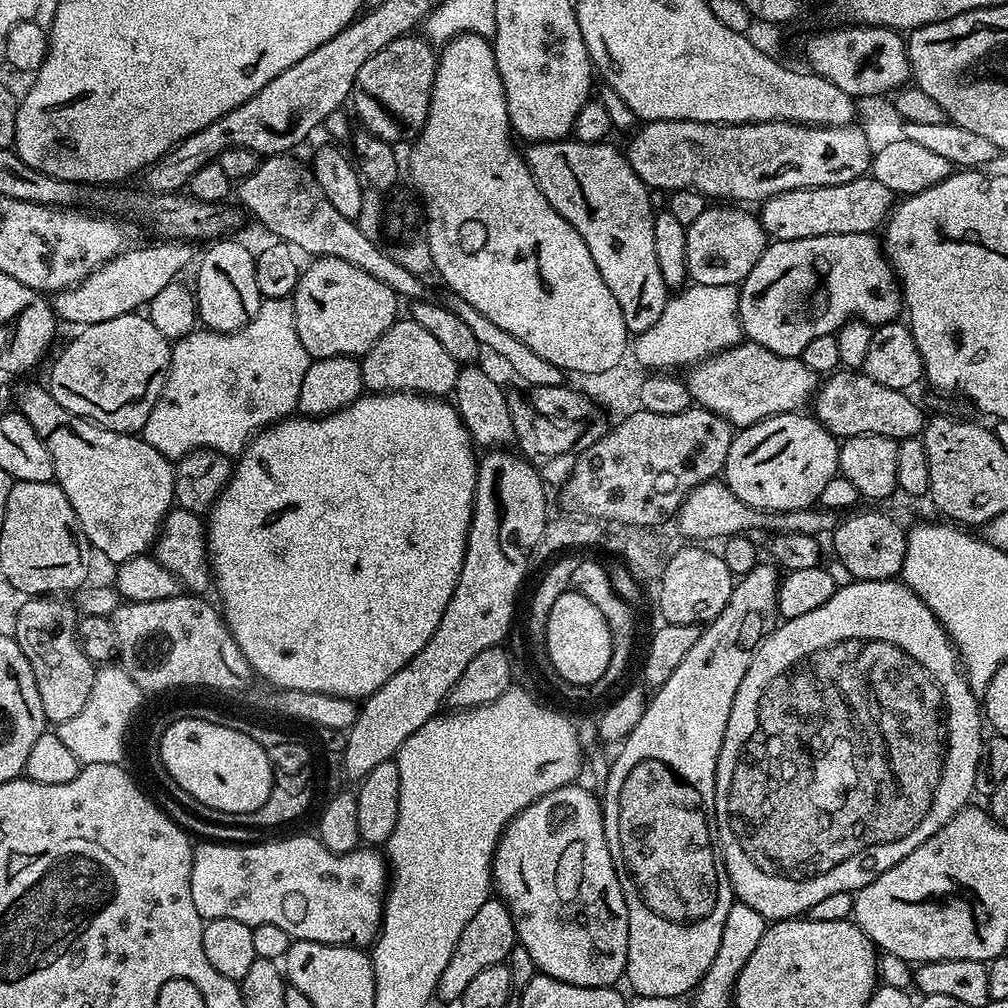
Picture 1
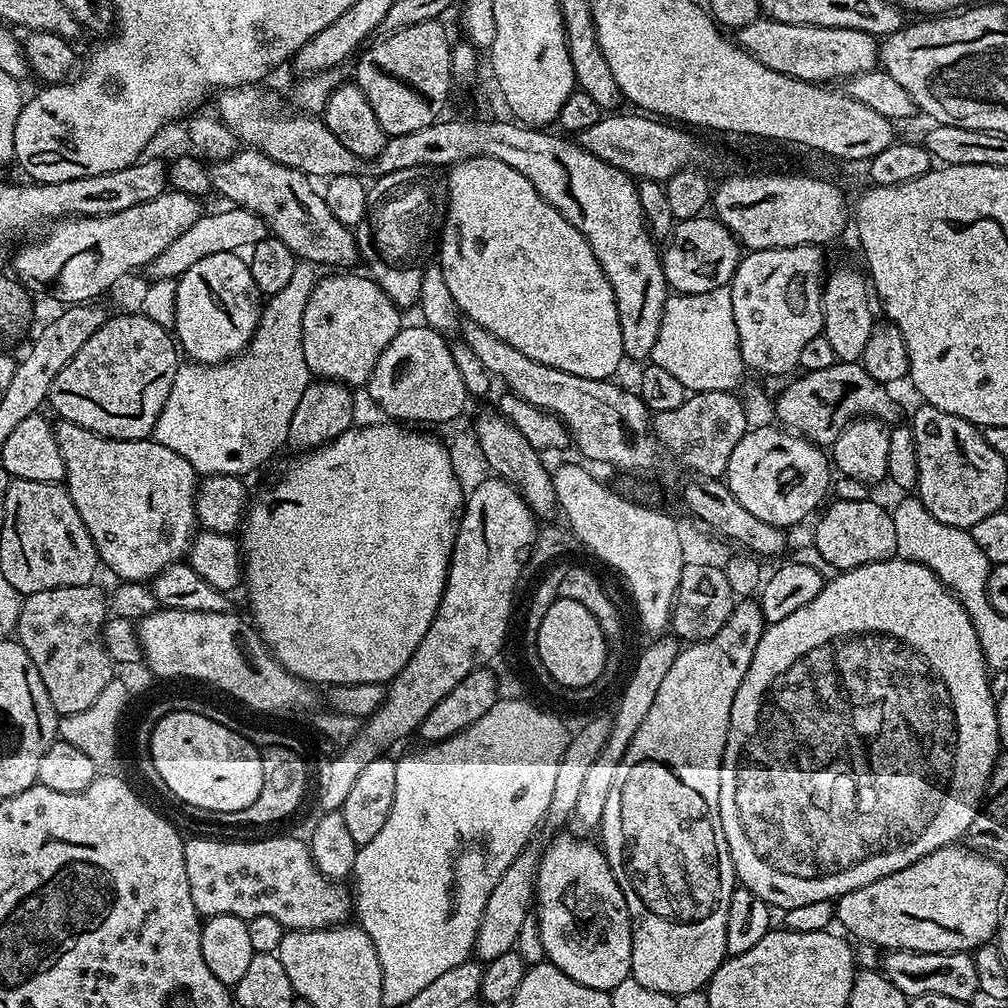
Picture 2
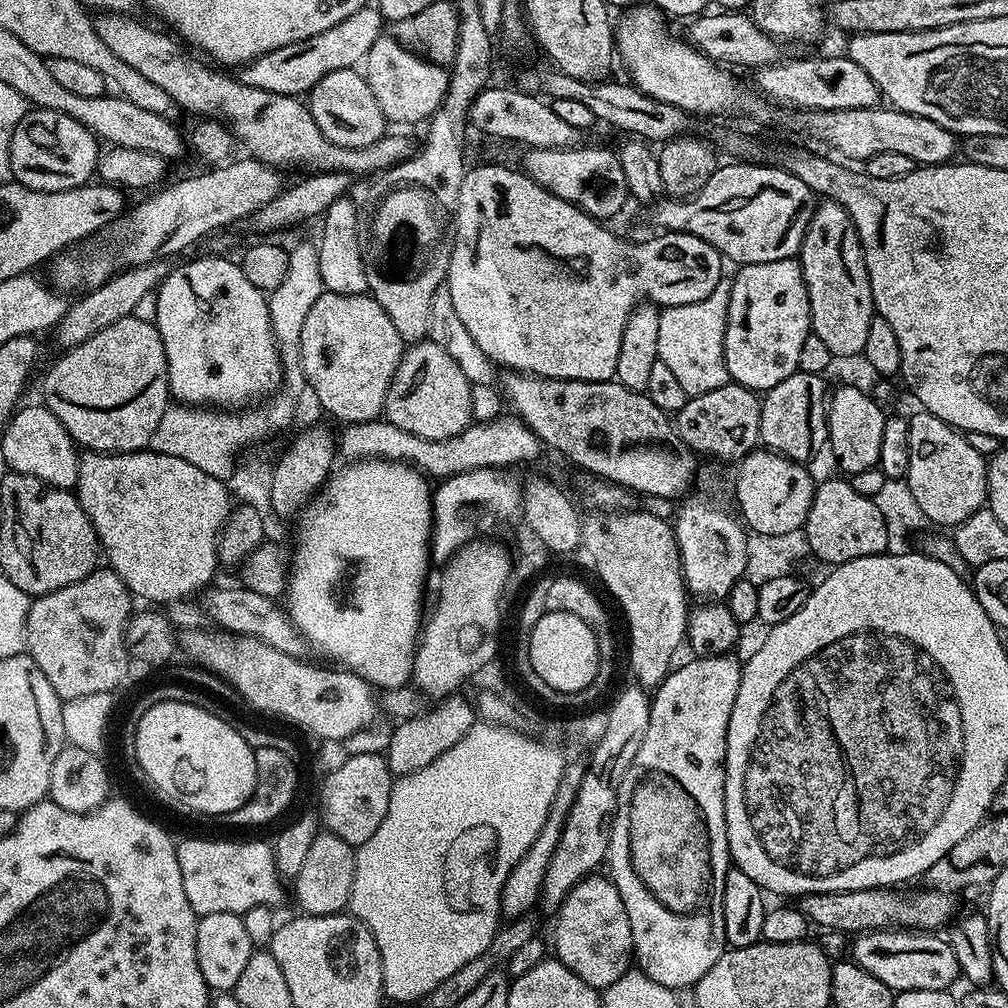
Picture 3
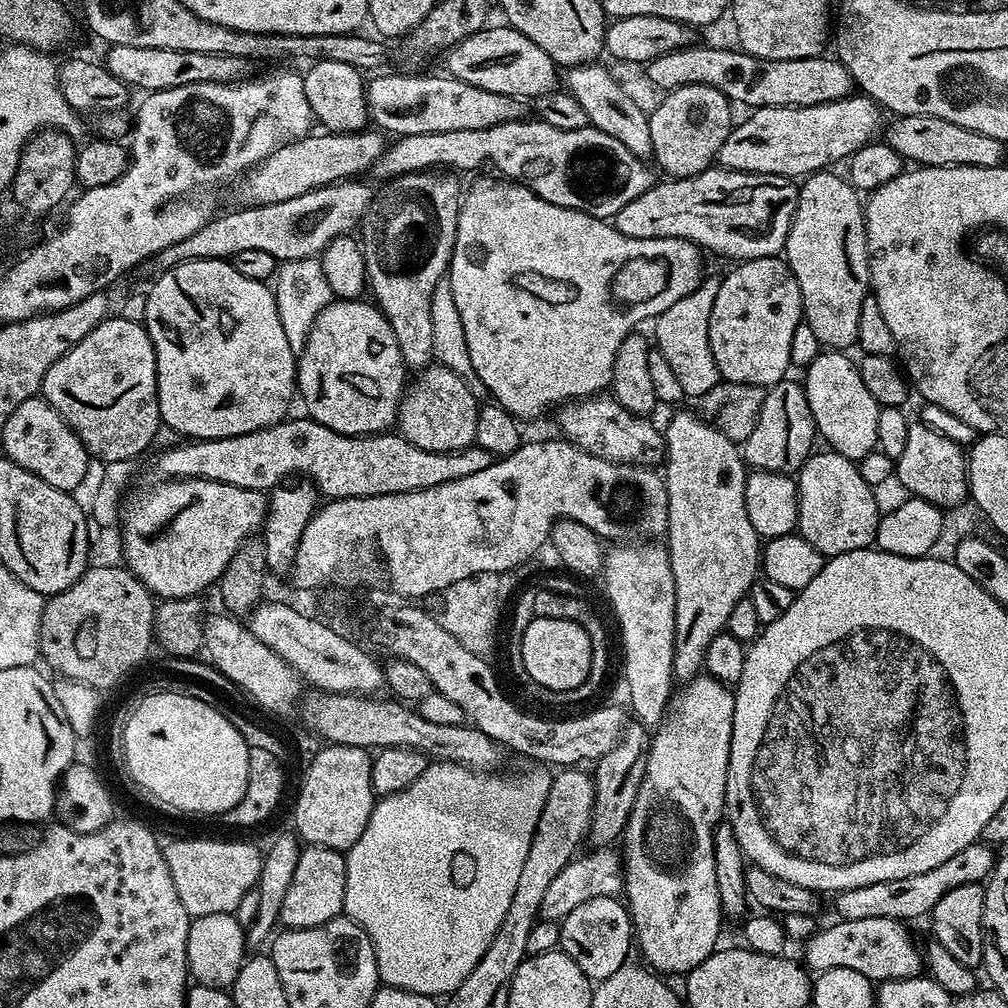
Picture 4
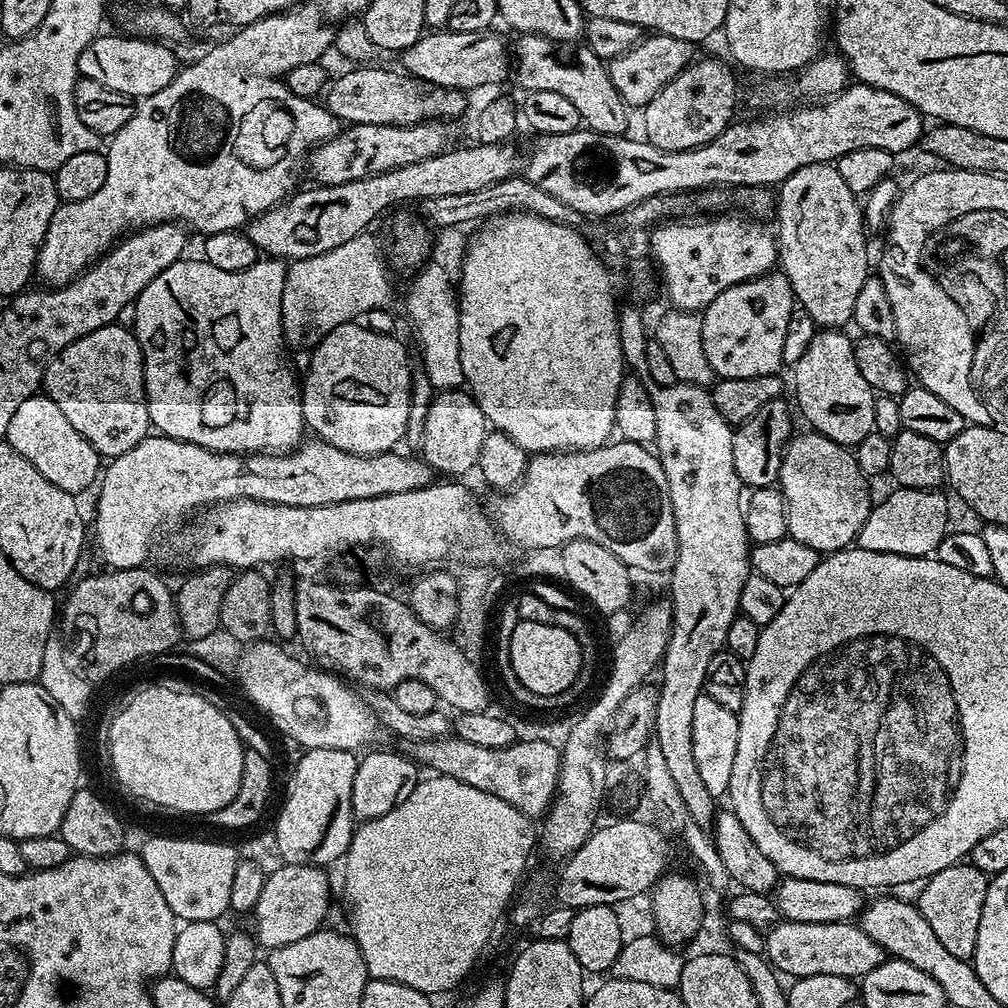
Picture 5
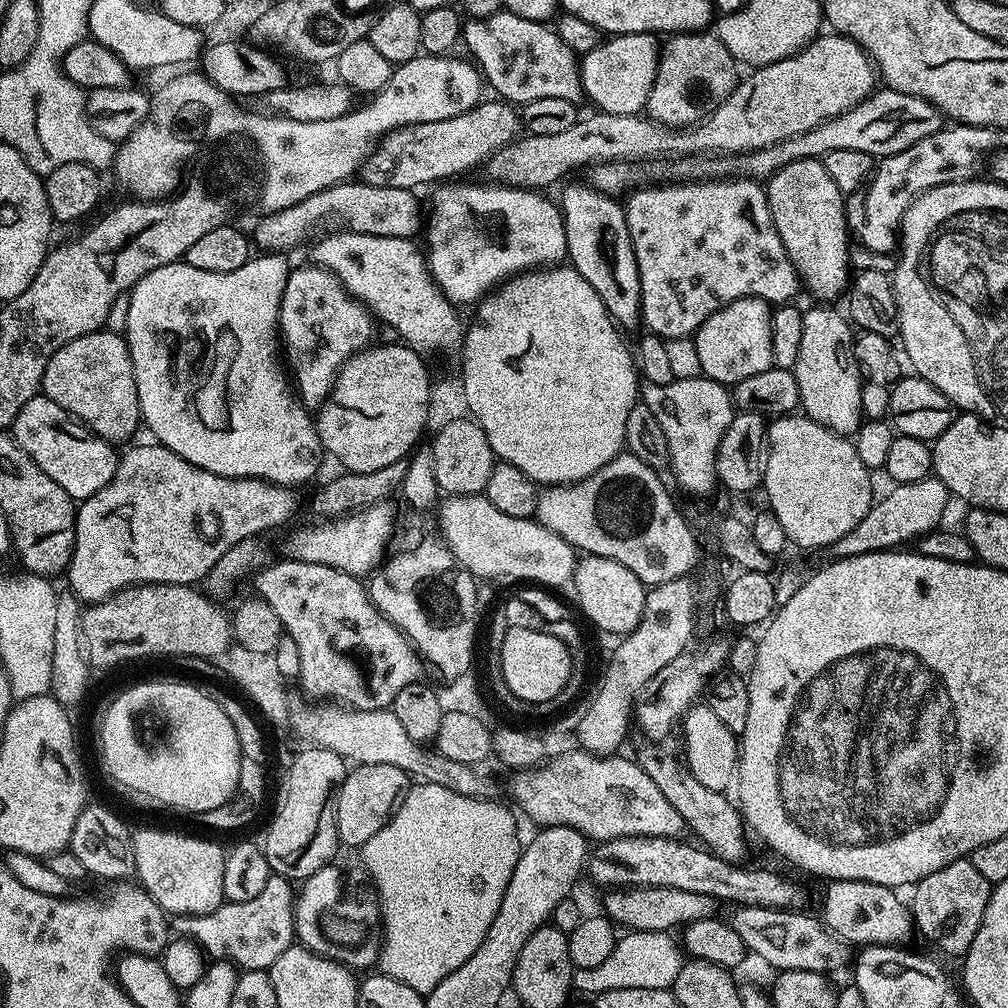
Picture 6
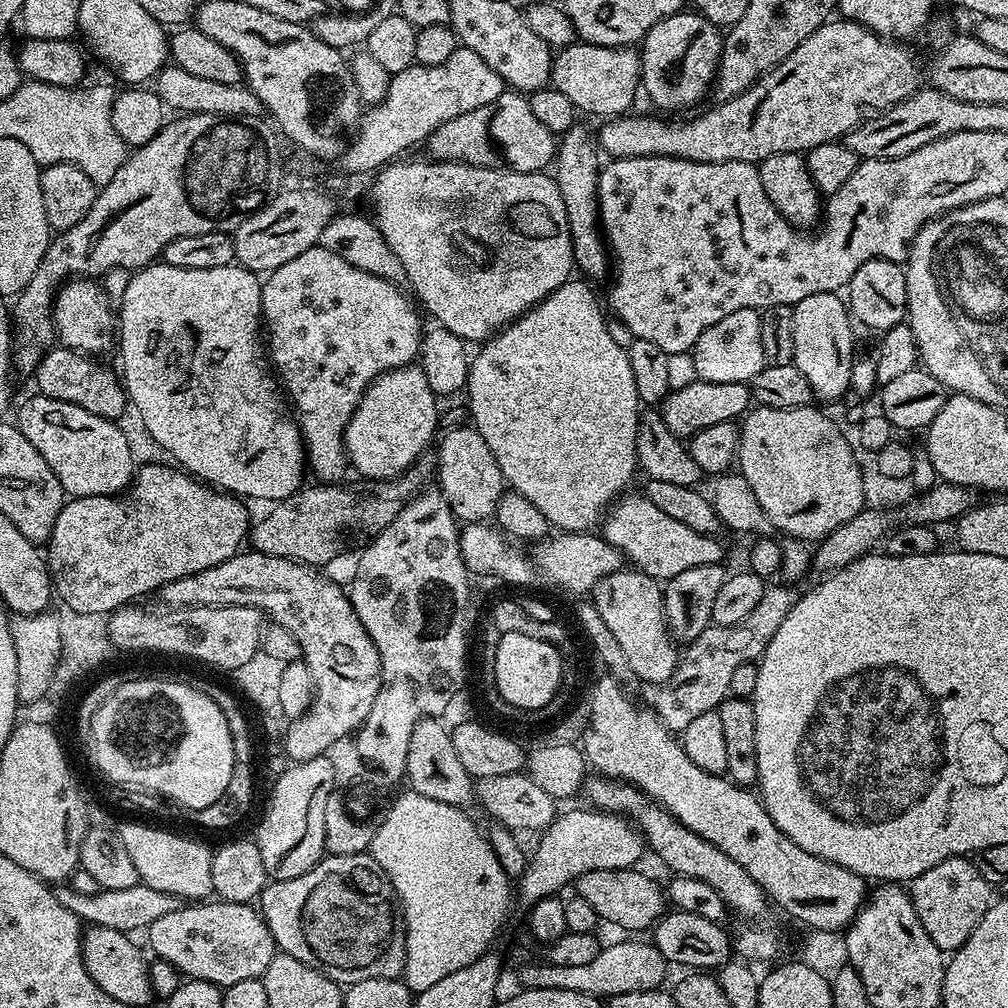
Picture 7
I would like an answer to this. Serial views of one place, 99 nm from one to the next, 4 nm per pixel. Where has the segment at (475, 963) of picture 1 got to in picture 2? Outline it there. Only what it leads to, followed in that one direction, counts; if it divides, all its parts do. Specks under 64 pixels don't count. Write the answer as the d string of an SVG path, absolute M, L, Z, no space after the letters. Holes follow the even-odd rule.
M536 838L528 841L528 845L520 851L518 858L514 858L514 862L506 866L506 874L498 878L498 886L490 890L490 898L486 898L486 910L482 914L482 922L476 935L474 956L477 961L487 962L515 949L518 933L522 931L522 922L526 922L534 904L536 875L540 856L545 850L545 845L539 844L538 841Z

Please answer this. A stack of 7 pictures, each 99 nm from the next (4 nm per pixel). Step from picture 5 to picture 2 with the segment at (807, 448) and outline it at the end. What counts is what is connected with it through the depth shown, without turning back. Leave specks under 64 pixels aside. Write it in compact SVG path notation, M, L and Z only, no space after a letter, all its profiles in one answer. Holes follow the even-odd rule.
M836 498L832 505L829 503L819 513L821 516L816 524L816 548L820 551L821 558L826 563L833 564L836 570L866 566L870 562L882 562L896 556L892 513L888 508L875 504L874 500L848 501Z

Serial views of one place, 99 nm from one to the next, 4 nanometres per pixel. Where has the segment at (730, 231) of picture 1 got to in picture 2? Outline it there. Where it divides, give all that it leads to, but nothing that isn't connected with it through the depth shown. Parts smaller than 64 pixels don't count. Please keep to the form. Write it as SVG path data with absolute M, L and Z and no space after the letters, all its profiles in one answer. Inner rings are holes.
M704 219L679 221L670 233L668 249L663 249L662 252L664 282L673 293L684 298L694 294L706 294L727 285L736 265L742 259L736 237L715 219Z

